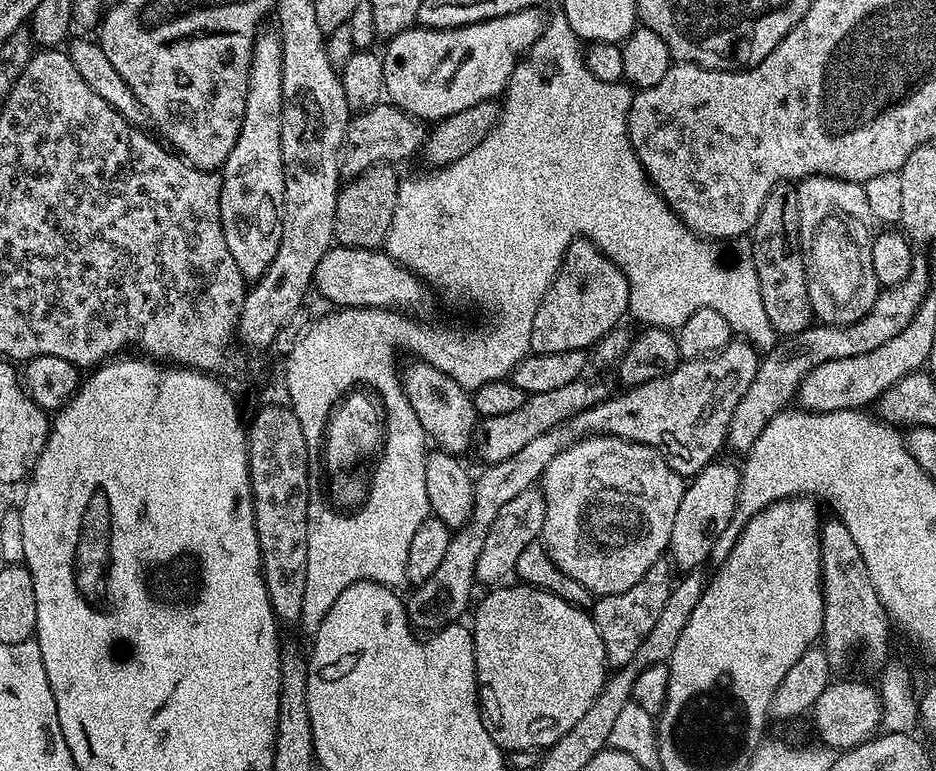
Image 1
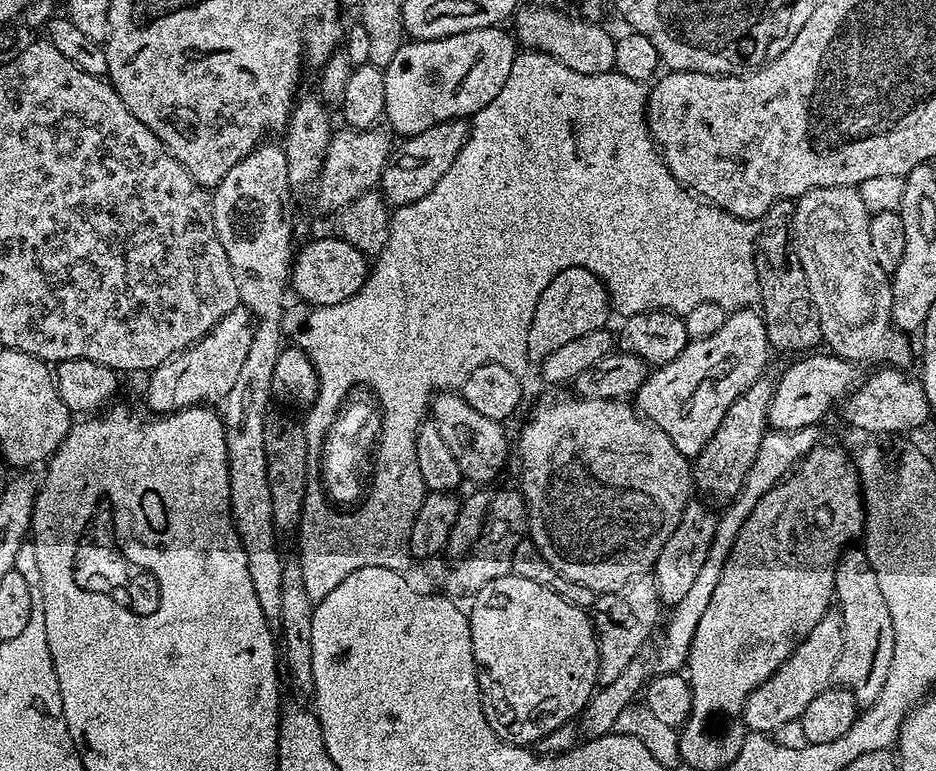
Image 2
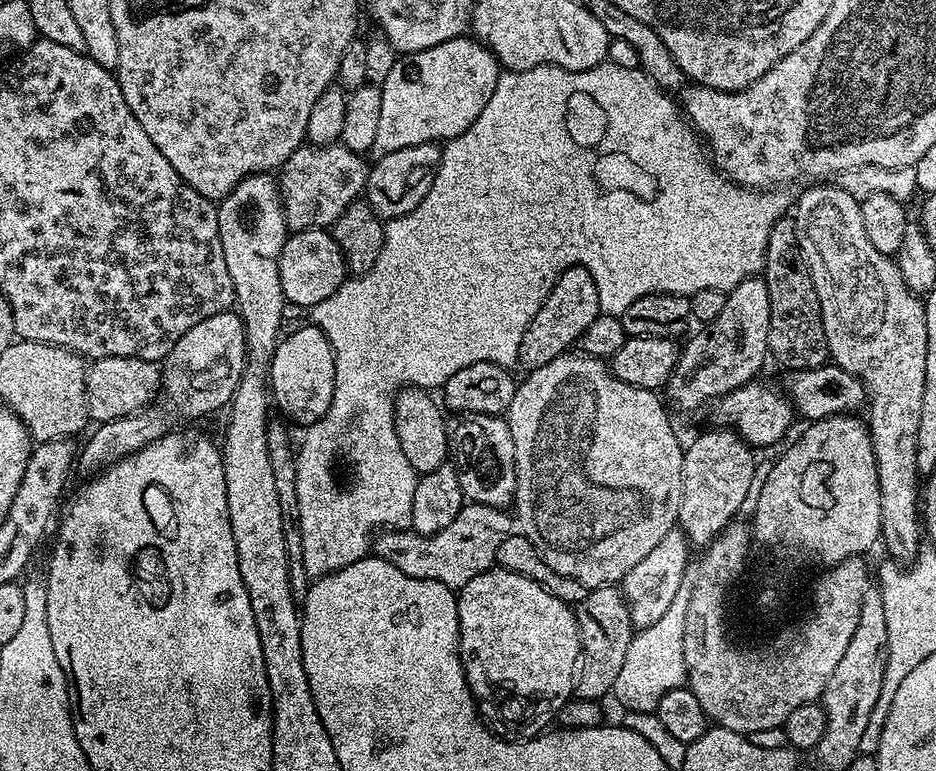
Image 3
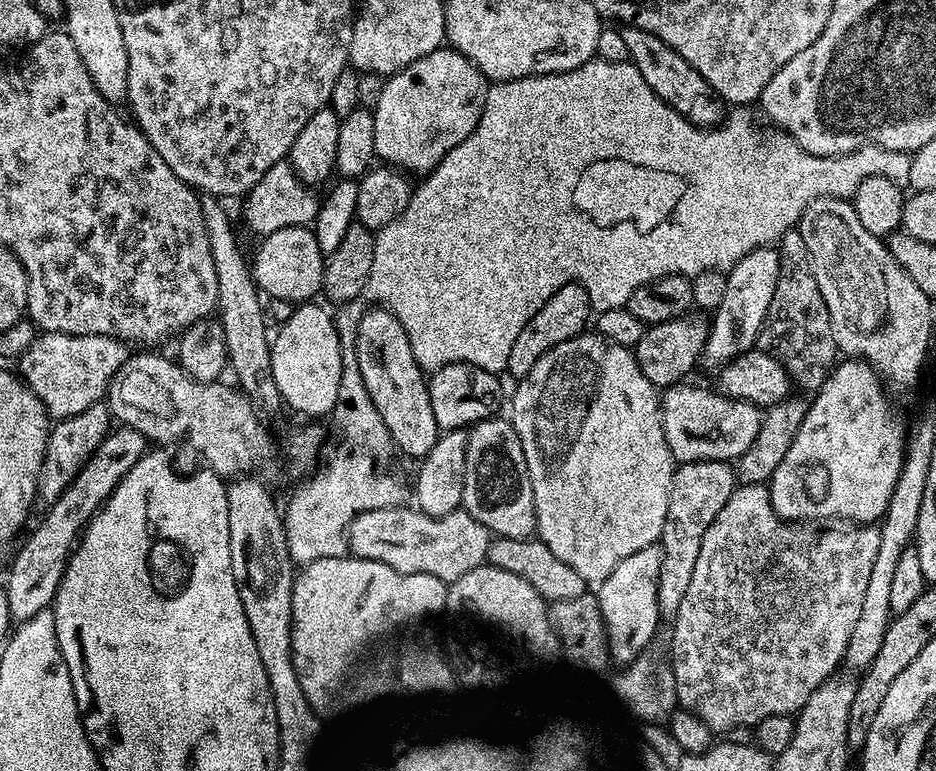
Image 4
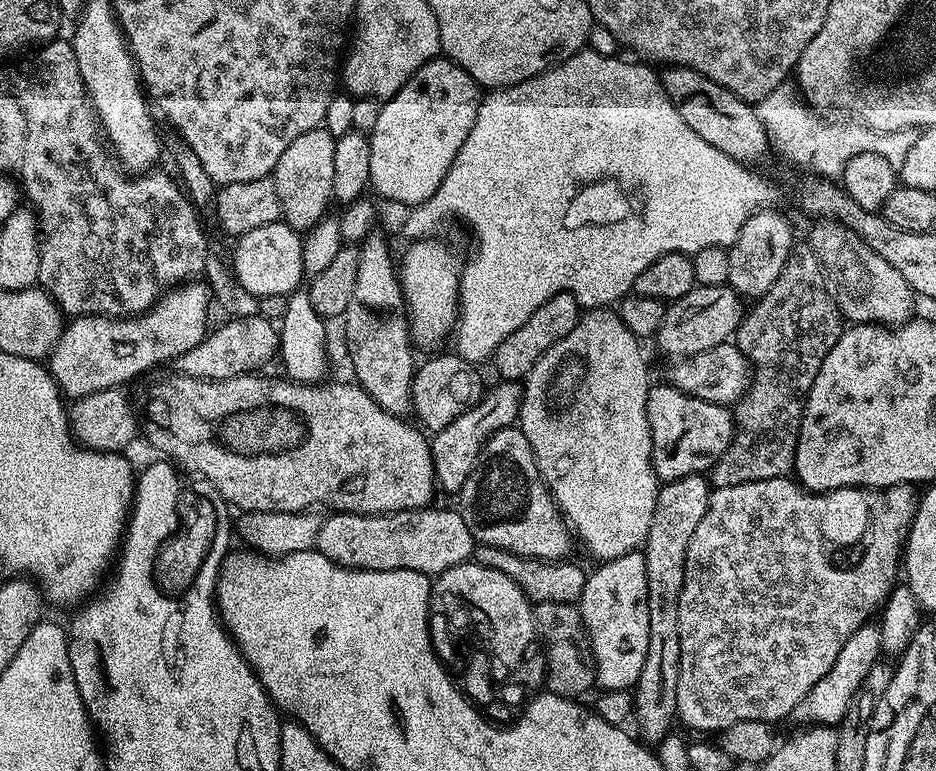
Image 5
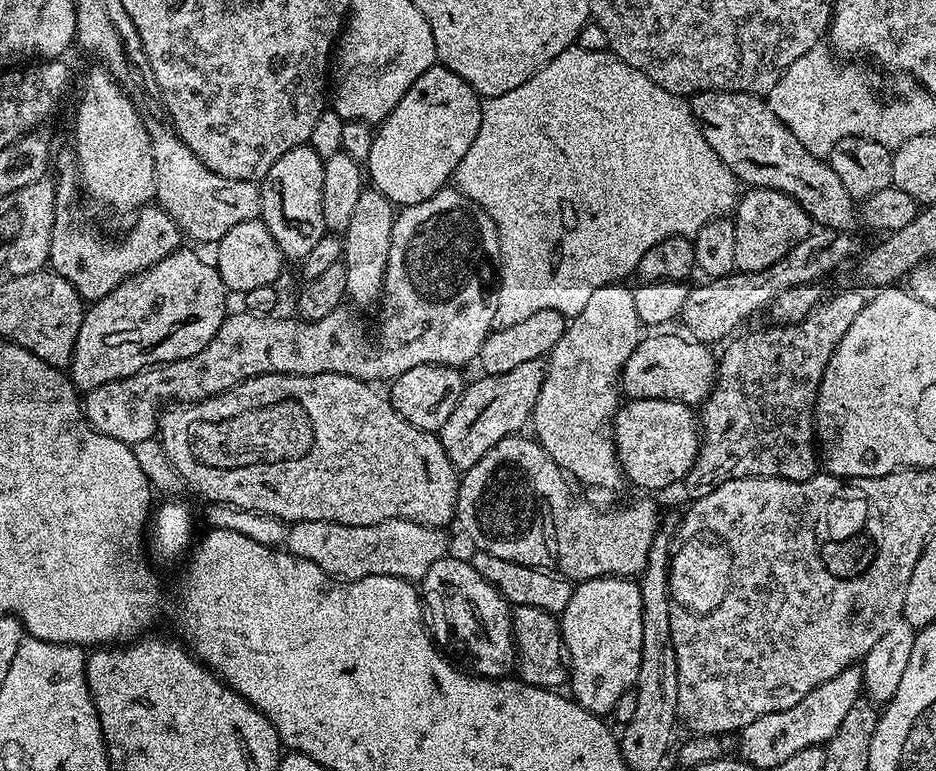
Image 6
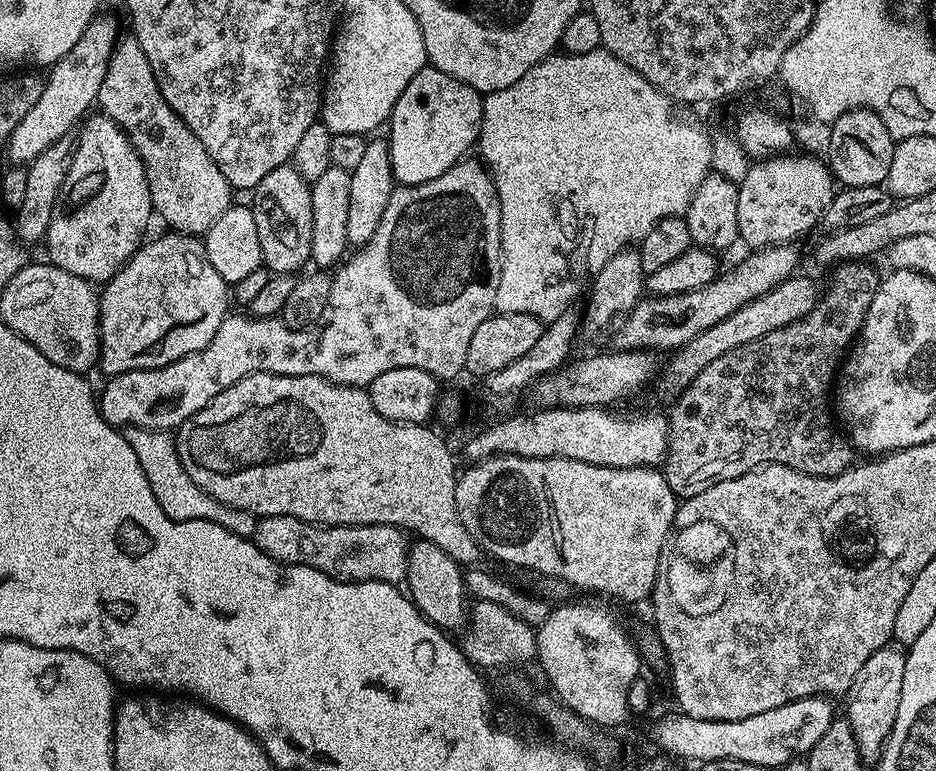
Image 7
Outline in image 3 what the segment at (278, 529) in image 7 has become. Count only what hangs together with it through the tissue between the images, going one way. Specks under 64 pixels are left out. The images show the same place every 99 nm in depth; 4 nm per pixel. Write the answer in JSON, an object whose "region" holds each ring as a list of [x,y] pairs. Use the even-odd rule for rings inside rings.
{"region":[[[468,502],[446,530],[438,530],[433,536],[419,536],[411,530],[381,531],[375,537],[374,552],[410,578],[442,582],[450,589],[459,590],[470,578],[478,578],[478,574],[496,564],[498,546],[513,532],[513,517],[505,509]]]}

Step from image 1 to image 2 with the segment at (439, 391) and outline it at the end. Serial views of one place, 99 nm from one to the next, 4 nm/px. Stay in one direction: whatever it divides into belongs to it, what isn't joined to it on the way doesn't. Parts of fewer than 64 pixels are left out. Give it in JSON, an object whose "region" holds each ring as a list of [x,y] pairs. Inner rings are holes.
{"region":[[[455,391],[437,392],[430,401],[430,423],[438,426],[438,434],[442,434],[450,454],[454,454],[454,462],[458,462],[458,470],[465,481],[473,480],[476,483],[473,485],[488,486],[484,484],[490,483],[503,470],[504,463],[508,460],[508,436],[504,433],[505,425],[499,420],[486,418],[486,414],[478,414],[478,410],[474,410],[474,406],[470,406],[470,402],[466,402],[463,395]]]}

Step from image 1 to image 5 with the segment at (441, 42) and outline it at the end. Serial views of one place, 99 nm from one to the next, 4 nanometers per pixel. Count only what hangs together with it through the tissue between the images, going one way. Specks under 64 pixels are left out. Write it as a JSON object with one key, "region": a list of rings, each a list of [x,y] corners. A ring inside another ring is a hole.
{"region":[[[437,58],[426,62],[407,80],[389,100],[383,101],[378,114],[378,123],[371,134],[370,146],[370,188],[374,193],[393,200],[396,204],[415,206],[424,204],[432,197],[434,190],[442,186],[442,178],[446,178],[446,170],[454,162],[458,150],[462,150],[462,142],[474,130],[474,118],[478,118],[482,89],[480,85],[462,70],[454,61]]]}

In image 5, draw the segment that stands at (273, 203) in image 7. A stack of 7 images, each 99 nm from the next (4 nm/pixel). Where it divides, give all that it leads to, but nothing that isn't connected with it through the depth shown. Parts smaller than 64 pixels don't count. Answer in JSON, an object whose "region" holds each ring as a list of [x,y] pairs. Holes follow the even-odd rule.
{"region":[[[324,127],[306,130],[306,134],[290,142],[289,148],[283,152],[282,158],[278,158],[278,166],[272,172],[270,178],[278,190],[283,223],[298,233],[307,233],[315,227],[329,211],[328,203],[333,203],[335,145],[336,137],[330,135]]]}

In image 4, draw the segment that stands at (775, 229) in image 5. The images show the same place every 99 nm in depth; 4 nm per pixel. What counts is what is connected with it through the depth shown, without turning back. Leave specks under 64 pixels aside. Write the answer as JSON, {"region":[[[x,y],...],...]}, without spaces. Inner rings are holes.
{"region":[[[761,246],[755,248],[746,258],[742,258],[734,267],[727,269],[726,295],[714,309],[710,320],[708,341],[704,347],[703,363],[713,370],[719,370],[725,364],[731,364],[735,356],[751,352],[757,347],[760,332],[774,298],[774,290],[780,277],[780,254],[775,247]]]}

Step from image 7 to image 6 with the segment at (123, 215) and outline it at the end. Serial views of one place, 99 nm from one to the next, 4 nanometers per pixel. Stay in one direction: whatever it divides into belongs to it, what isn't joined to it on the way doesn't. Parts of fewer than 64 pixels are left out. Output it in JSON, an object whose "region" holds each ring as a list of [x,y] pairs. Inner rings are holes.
{"region":[[[97,66],[88,72],[84,80],[84,90],[80,96],[81,104],[76,108],[76,148],[74,159],[78,169],[78,180],[88,191],[92,200],[100,204],[109,204],[116,212],[135,213],[141,206],[153,203],[156,194],[155,162],[151,150],[151,138],[145,118],[140,117],[136,104],[123,92],[121,81]]]}

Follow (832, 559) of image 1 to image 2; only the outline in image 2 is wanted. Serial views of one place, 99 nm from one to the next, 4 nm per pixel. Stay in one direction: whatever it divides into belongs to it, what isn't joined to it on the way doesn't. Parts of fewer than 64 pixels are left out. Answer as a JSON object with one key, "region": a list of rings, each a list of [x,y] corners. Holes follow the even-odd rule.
{"region":[[[849,546],[840,556],[840,563],[836,565],[834,600],[844,627],[835,679],[847,688],[861,709],[870,708],[878,694],[882,694],[886,673],[890,671],[890,658],[894,658],[894,622],[890,622],[890,609],[886,606],[886,598],[882,598],[878,574],[874,574],[863,547]]]}

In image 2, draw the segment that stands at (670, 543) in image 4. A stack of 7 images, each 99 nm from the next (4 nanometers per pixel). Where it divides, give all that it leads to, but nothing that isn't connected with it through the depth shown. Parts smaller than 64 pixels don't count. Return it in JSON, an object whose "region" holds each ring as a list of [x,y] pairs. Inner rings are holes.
{"region":[[[760,376],[742,395],[734,398],[734,406],[726,410],[718,430],[714,430],[714,438],[710,438],[694,458],[695,487],[699,491],[701,488],[709,501],[731,502],[742,490],[746,474],[750,474],[750,466],[754,466],[754,458],[758,458],[758,446],[762,446],[762,438],[769,431],[768,411],[776,389],[776,380],[770,376]]]}

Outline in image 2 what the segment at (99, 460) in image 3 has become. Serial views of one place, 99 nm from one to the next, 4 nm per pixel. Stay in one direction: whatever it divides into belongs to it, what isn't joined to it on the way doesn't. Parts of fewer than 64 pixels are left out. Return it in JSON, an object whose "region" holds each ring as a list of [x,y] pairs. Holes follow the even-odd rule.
{"region":[[[241,306],[230,310],[197,344],[170,357],[153,368],[148,380],[148,408],[152,414],[181,412],[183,408],[216,406],[230,394],[246,354],[250,351],[254,321],[251,312]]]}

